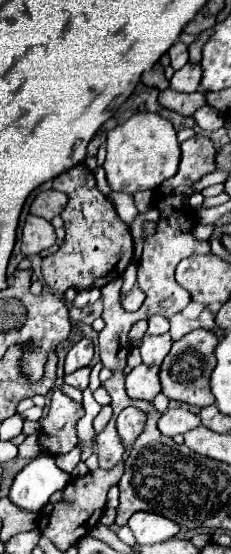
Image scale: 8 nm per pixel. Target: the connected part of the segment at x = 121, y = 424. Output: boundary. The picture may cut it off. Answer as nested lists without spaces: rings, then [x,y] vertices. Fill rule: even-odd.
[[[126,407],[120,411],[120,415],[116,419],[116,429],[118,429],[118,435],[122,435],[120,439],[124,443],[124,455],[130,453],[132,444],[144,429],[144,423],[146,423],[146,415],[142,411],[138,411],[134,407]]]

